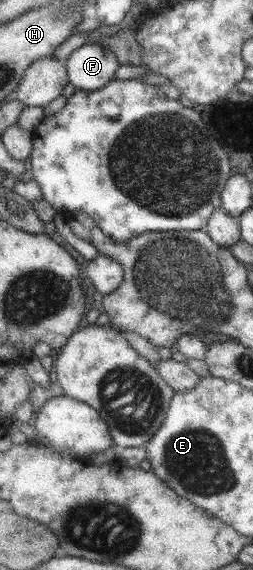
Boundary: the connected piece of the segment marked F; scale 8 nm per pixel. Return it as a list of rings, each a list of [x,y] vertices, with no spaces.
[[[84,44],[74,49],[65,65],[68,83],[85,91],[95,91],[116,76],[118,62],[109,48]]]

